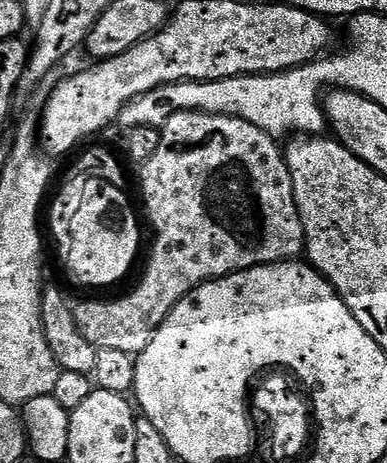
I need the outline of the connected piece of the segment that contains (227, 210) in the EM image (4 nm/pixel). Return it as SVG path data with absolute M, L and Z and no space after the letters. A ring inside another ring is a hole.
M176 111L173 116L165 120L165 126L160 128L160 132L159 149L139 167L141 195L145 198L145 211L149 214L154 229L157 230L157 236L153 239L153 252L150 253L149 264L145 267L145 276L142 277L141 284L130 295L125 295L122 299L113 299L110 303L100 303L97 299L89 299L86 303L78 302L73 308L75 321L83 337L87 337L87 341L94 343L98 349L103 347L123 349L123 353L131 353L134 357L140 355L143 349L147 349L147 345L151 345L155 333L161 328L163 321L171 313L171 309L179 305L183 297L190 295L201 284L210 283L212 279L222 279L224 275L258 267L264 263L288 263L296 260L305 249L305 230L303 221L299 217L299 209L295 205L295 189L291 185L291 173L287 169L285 152L280 146L277 148L278 140L274 136L268 135L251 121L236 119L233 115L212 115L206 111Z

